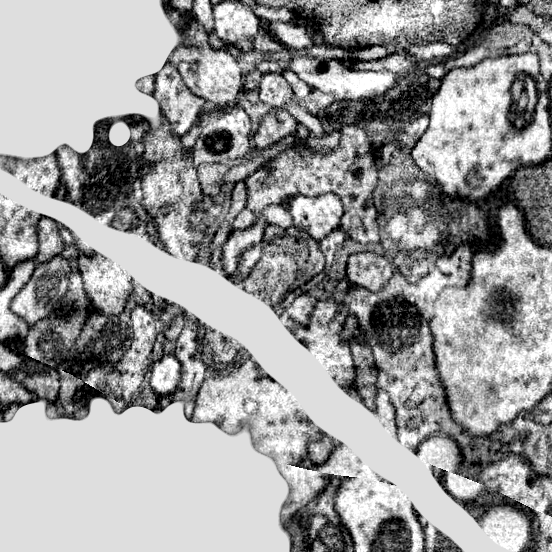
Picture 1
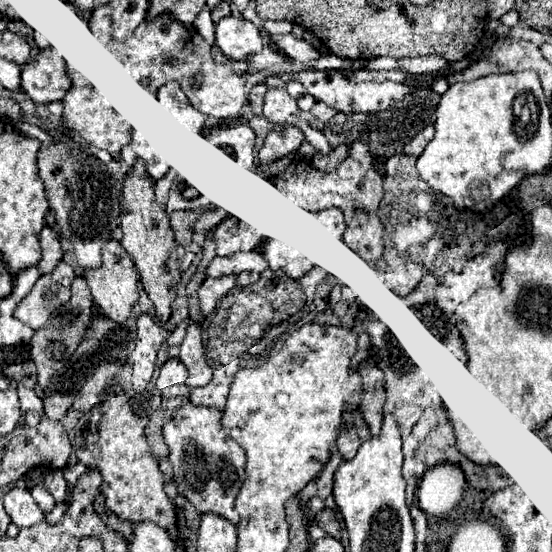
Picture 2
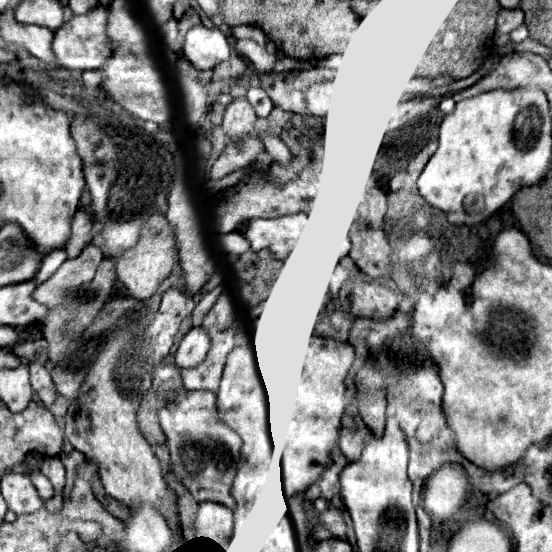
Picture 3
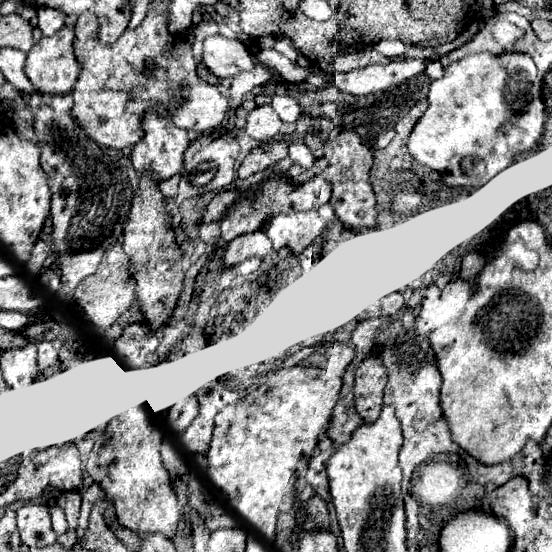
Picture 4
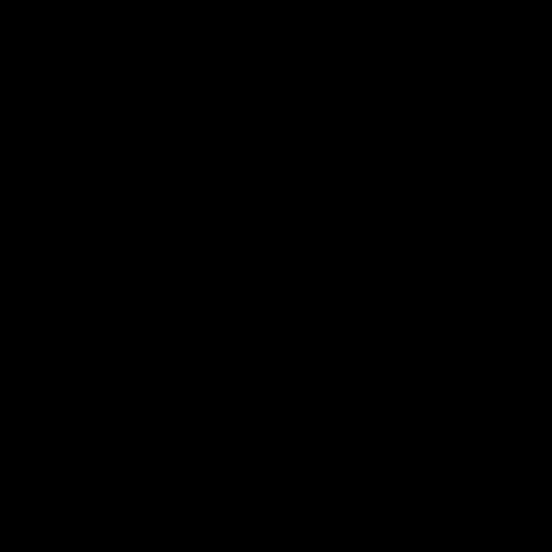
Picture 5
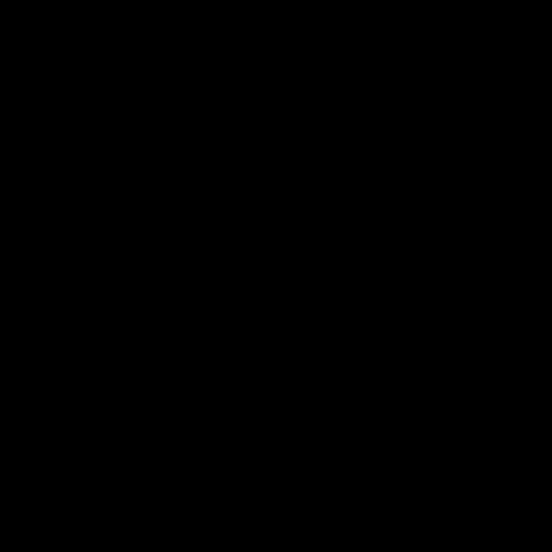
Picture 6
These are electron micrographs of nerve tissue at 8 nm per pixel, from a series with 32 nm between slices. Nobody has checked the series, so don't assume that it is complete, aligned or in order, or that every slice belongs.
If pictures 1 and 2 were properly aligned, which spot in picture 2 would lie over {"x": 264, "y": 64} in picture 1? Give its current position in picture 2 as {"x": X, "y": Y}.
{"x": 268, "y": 77}

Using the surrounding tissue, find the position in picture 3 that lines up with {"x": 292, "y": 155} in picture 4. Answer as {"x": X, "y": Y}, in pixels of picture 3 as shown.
{"x": 270, "y": 155}

